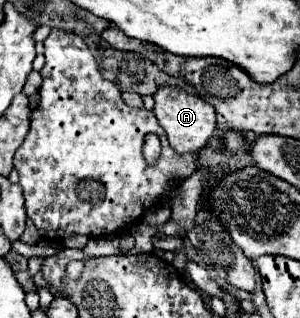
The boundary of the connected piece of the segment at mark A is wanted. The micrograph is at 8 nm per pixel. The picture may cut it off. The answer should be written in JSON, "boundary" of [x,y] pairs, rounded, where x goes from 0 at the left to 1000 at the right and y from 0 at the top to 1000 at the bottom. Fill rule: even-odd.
{"boundary":[[[547,274],[527,280],[513,292],[513,362],[527,374],[527,387],[540,393],[540,406],[560,425],[567,462],[587,469],[593,481],[653,481],[660,469],[687,462],[693,437],[707,431],[713,406],[720,406],[720,355],[713,336],[693,330],[680,311],[667,311],[660,299],[633,299],[600,274]]]}

